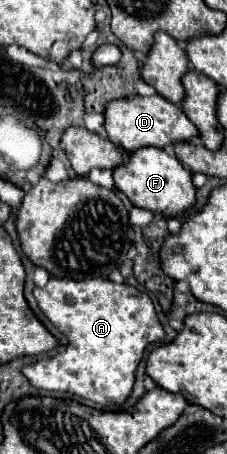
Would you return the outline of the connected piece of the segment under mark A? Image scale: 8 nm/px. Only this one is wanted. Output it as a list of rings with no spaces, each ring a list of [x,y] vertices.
[[[50,278],[44,288],[34,288],[34,296],[38,300],[40,310],[56,324],[64,336],[68,338],[68,346],[64,352],[48,360],[38,360],[22,370],[22,374],[30,380],[32,386],[56,392],[70,392],[78,398],[88,398],[102,406],[124,406],[128,396],[134,390],[136,368],[144,356],[144,350],[166,338],[166,332],[156,316],[154,304],[148,294],[140,292],[128,284],[116,284],[112,280],[86,278],[86,280],[70,280],[70,278]]]

